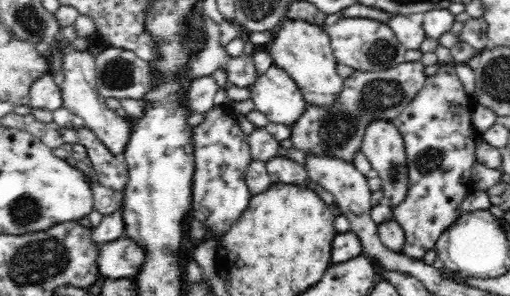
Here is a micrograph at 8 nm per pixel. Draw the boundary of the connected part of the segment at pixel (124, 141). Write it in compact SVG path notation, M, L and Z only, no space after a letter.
M67 47L63 48L65 82L59 86L61 90L63 108L81 117L84 126L89 127L99 138L99 141L111 152L113 157L124 162L124 155L127 146L132 138L131 122L128 118L118 116L115 111L106 106L106 99L99 94L97 87L97 69L95 56L89 51L70 51Z

